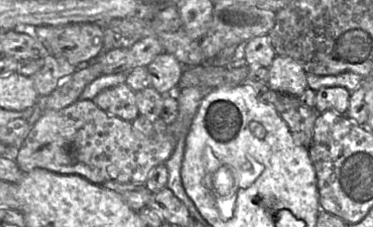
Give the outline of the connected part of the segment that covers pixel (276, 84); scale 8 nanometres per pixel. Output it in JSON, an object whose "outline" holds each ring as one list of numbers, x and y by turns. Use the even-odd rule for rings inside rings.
{"outline":[[276,55,269,66,269,89,299,97,308,88,306,71,293,58]]}

